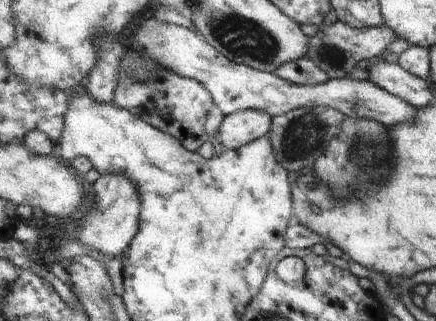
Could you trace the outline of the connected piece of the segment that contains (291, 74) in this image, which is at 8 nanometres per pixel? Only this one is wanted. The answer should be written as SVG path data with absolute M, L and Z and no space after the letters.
M310 58L284 64L276 72L276 76L284 78L284 80L288 80L292 84L298 84L298 86L322 86L322 84L330 82L330 78L332 78L320 64L316 64Z

